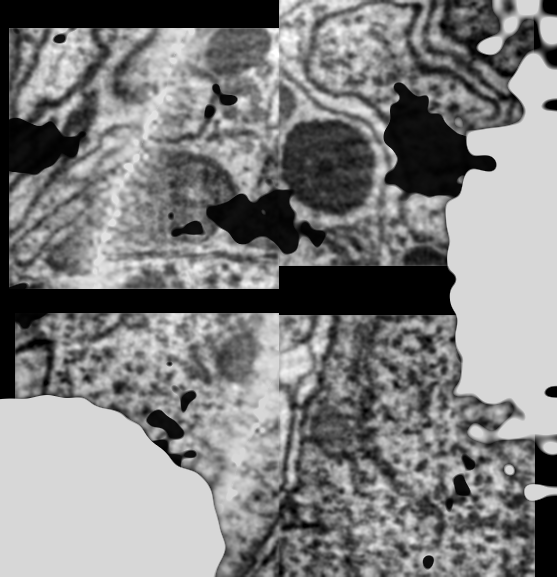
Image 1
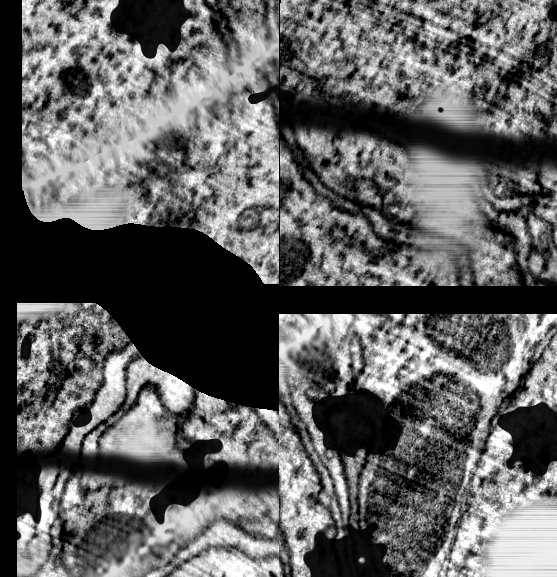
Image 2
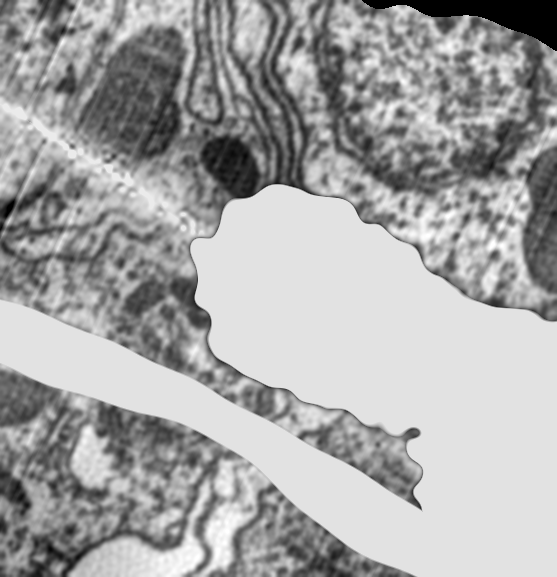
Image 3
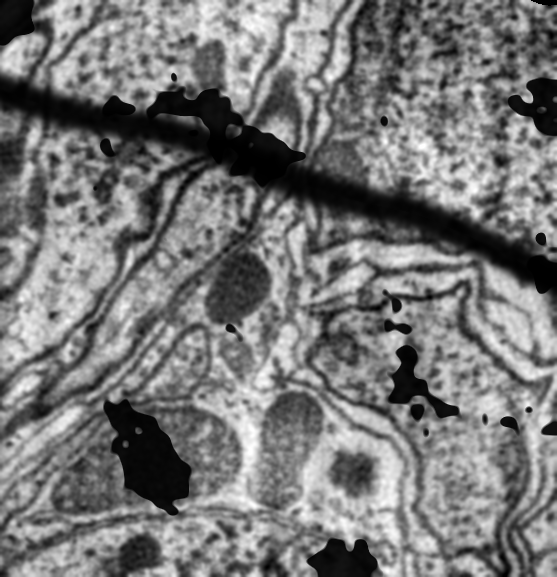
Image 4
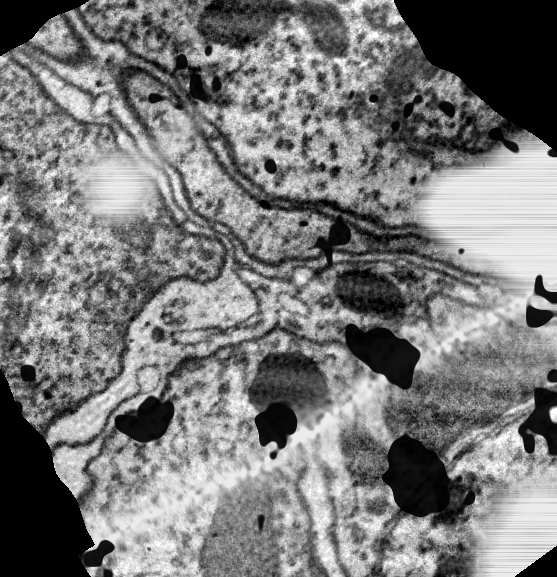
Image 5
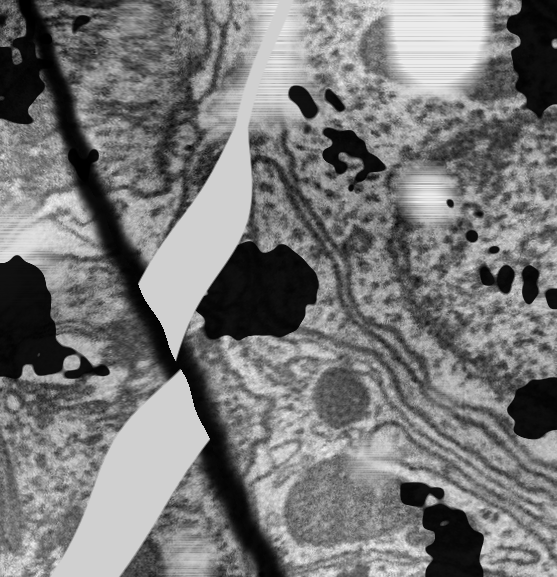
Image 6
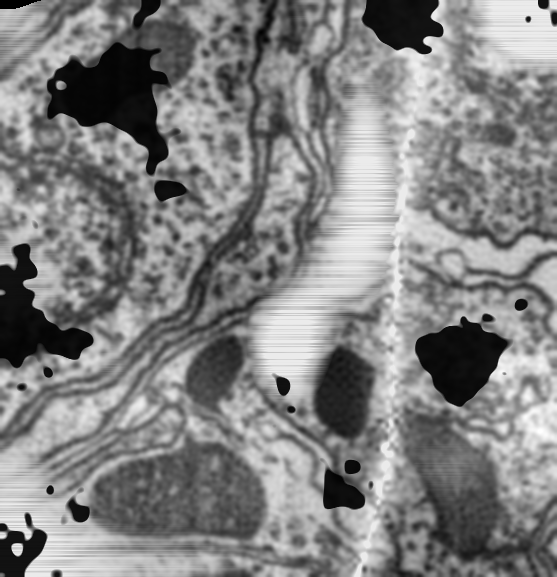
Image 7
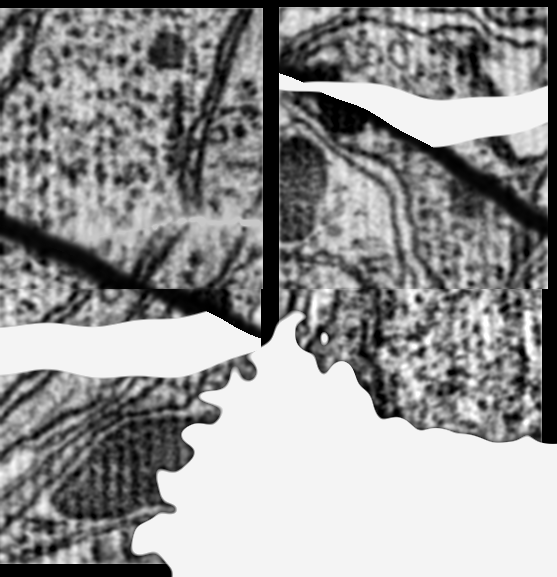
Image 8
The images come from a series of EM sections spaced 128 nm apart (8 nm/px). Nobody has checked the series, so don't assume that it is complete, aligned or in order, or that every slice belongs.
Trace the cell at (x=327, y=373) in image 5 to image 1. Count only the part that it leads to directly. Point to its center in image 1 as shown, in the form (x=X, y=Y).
(x=365, y=52)

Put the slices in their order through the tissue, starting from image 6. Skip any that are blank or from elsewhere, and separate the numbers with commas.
6, 3, 7, 5, 2, 8, 4, 1

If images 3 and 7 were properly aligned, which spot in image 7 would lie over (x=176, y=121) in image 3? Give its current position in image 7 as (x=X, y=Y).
(x=191, y=451)

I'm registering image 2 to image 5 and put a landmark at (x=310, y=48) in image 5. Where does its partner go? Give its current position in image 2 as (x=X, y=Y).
(x=68, y=49)

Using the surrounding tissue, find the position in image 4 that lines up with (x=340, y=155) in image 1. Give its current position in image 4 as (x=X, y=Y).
(x=366, y=462)

